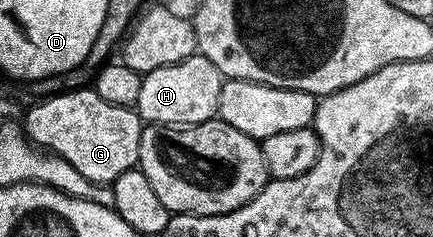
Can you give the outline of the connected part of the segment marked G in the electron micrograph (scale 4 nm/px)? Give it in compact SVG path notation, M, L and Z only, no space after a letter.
M73 89L41 100L22 119L24 134L37 148L62 157L82 177L105 185L139 164L142 120L133 108L110 105L95 89Z

